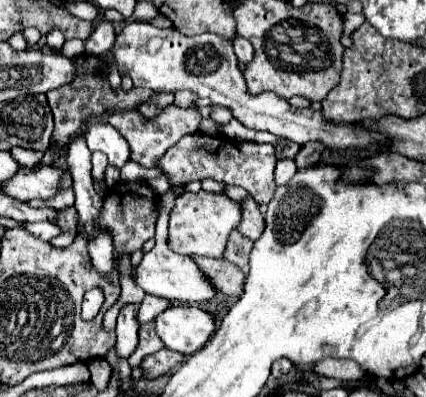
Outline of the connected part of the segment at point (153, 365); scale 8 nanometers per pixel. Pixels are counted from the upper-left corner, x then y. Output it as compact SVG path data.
M160 349L160 353L148 355L142 361L142 369L144 369L144 379L156 379L164 373L168 373L170 369L174 369L176 365L180 365L184 361L184 355L170 351L170 349Z

